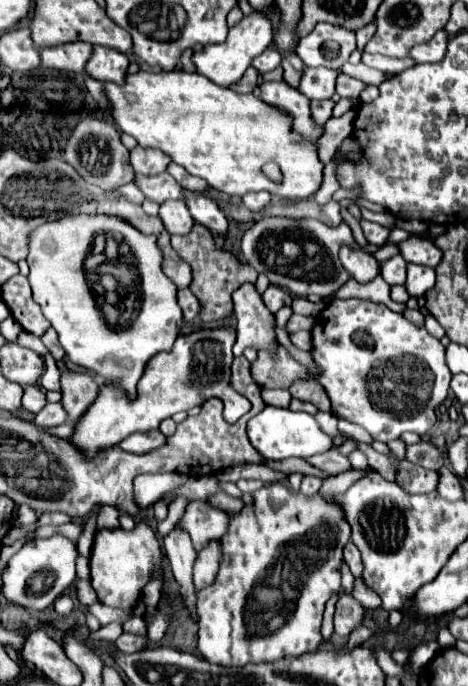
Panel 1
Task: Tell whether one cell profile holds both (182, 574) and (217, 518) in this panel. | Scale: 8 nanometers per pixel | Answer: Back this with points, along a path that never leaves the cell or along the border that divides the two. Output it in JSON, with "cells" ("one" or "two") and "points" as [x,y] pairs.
{"cells":"two","points":[[179,522],[182,525],[182,528],[185,528],[188,531],[193,547],[198,552]]}

